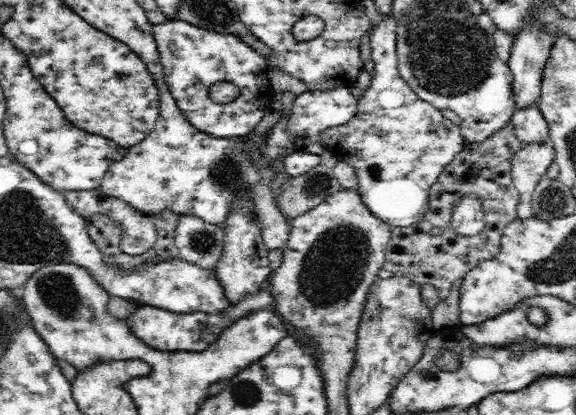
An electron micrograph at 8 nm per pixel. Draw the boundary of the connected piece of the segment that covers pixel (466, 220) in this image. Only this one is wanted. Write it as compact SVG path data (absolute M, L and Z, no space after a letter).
M472 193L461 197L451 213L451 228L462 236L474 236L483 231L486 221L480 199Z

